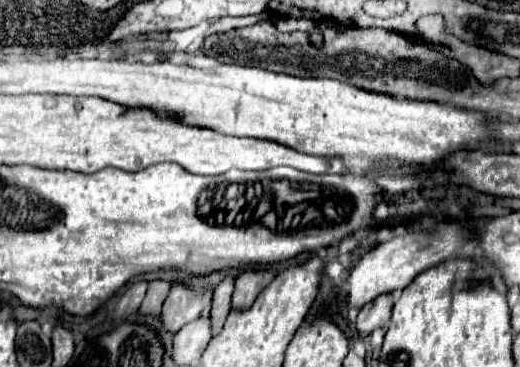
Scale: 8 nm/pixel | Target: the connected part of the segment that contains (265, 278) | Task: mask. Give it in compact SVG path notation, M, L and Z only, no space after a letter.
M247 270L237 276L233 292L233 308L249 308L259 292L275 278L271 270Z

